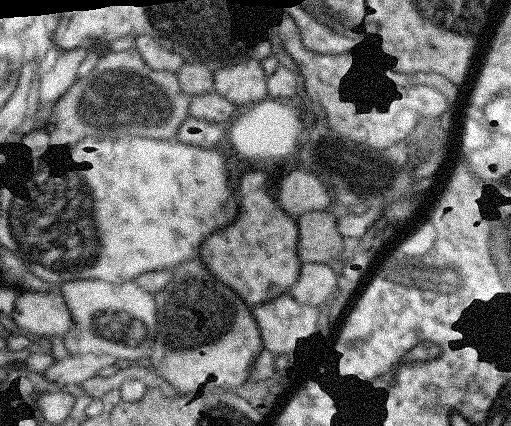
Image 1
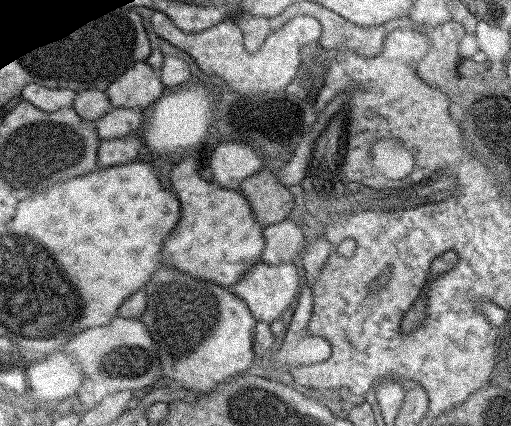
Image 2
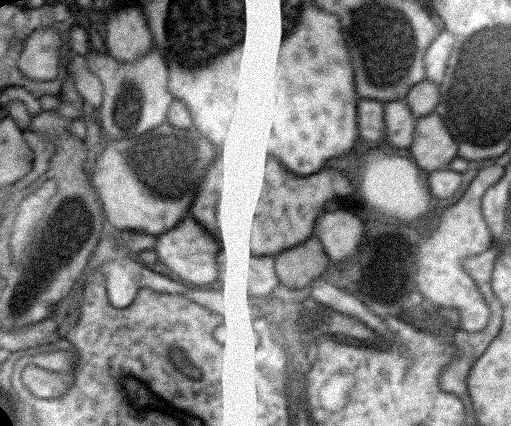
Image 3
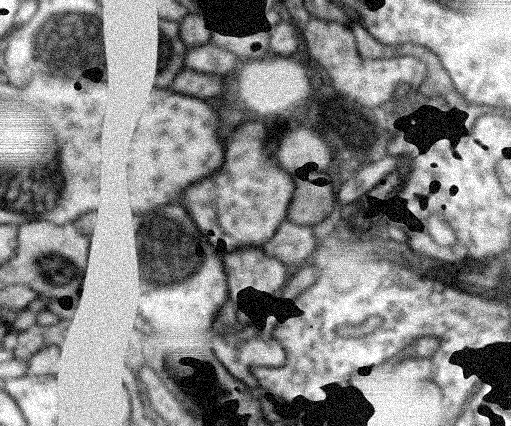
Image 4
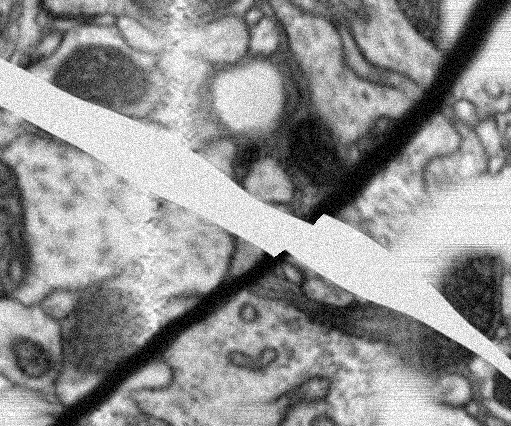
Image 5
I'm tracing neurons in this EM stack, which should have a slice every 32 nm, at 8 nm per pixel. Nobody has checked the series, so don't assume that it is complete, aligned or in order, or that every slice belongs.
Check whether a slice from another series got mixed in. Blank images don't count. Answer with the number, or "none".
none

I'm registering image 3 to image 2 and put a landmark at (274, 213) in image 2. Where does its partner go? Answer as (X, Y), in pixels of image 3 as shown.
(284, 267)

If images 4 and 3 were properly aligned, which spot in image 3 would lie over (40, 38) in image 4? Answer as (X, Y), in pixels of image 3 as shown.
(374, 11)

